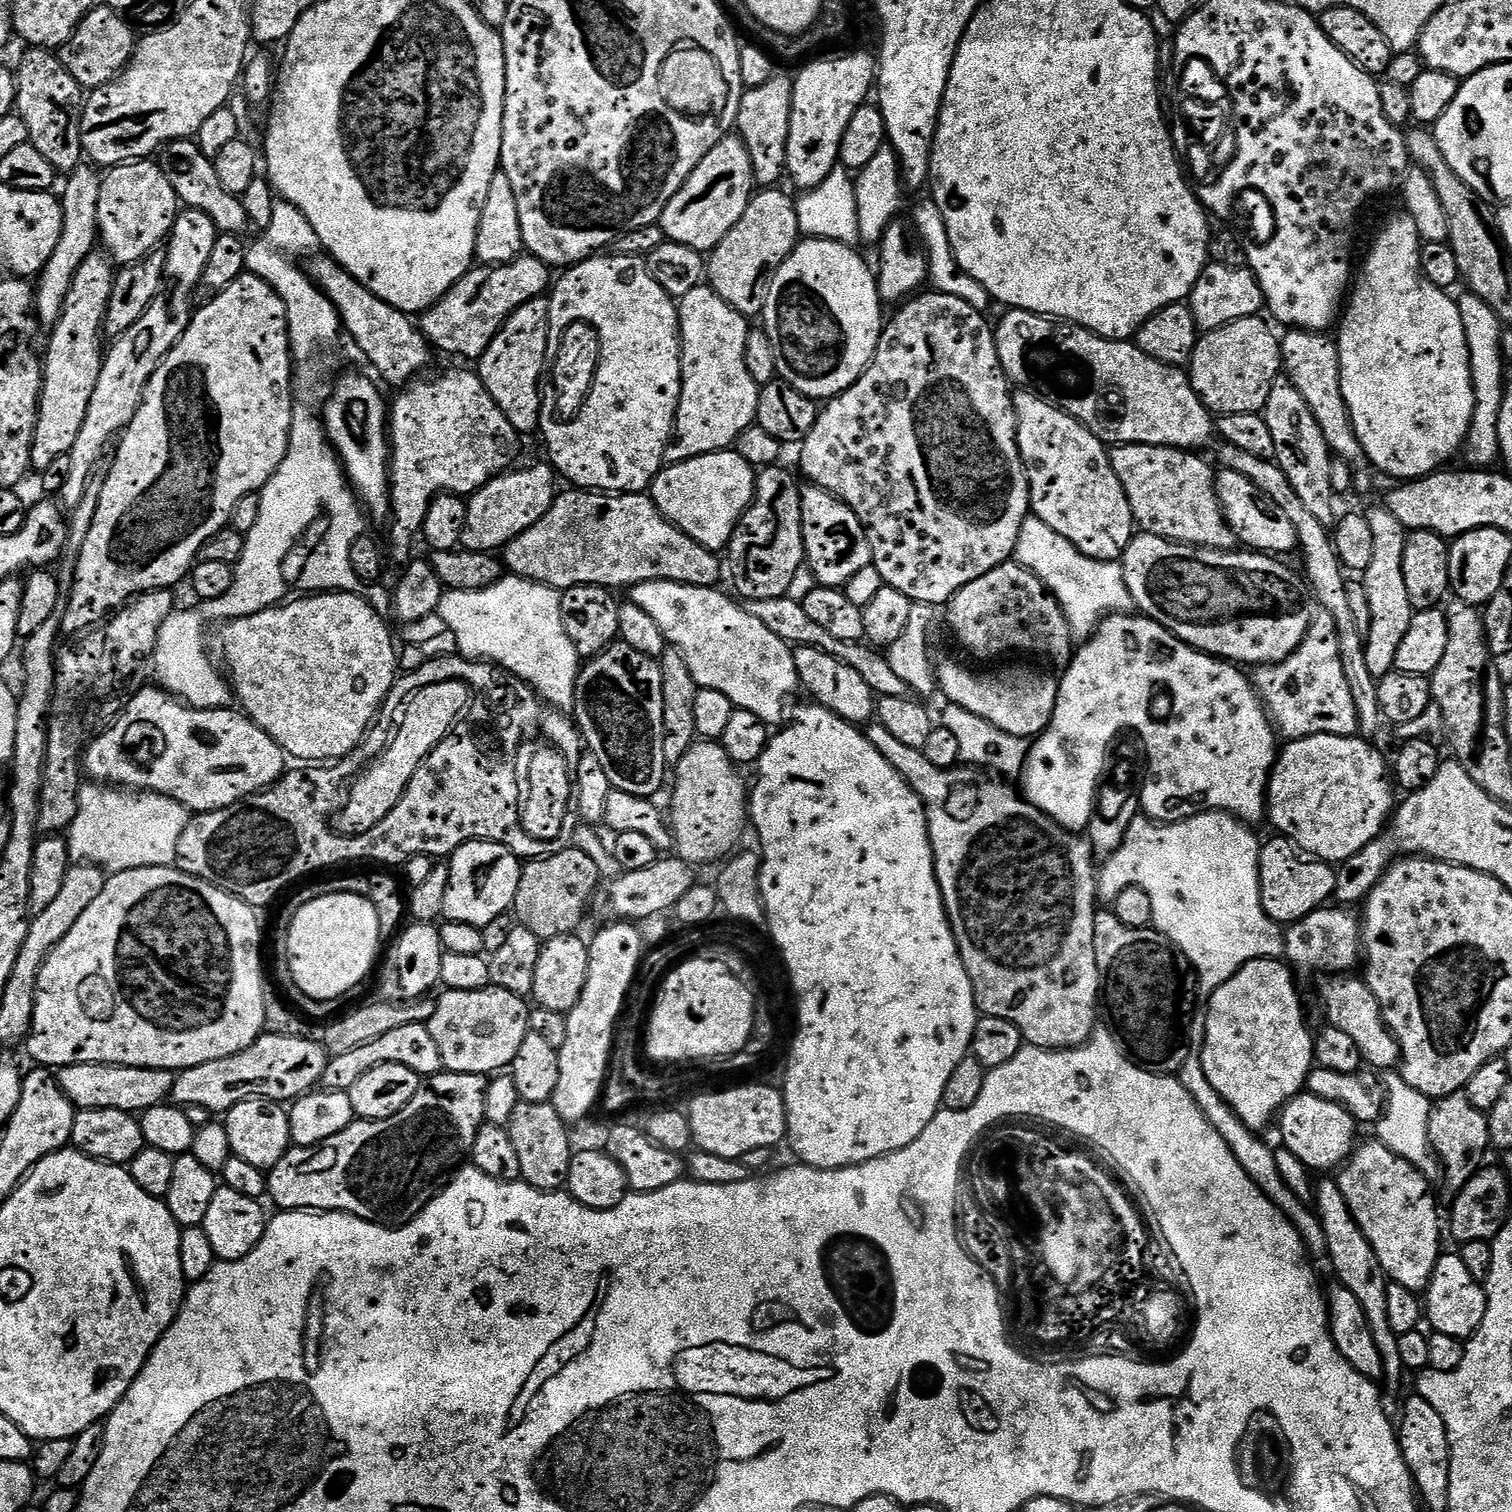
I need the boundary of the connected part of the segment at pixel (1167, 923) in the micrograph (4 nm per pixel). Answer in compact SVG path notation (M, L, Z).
M1199 812L1196 816L1191 816L1189 820L1183 820L1177 824L1158 824L1155 820L1137 818L1129 826L1127 834L1124 835L1122 846L1111 858L1103 861L1098 872L1097 893L1109 892L1109 897L1115 898L1118 893L1127 888L1141 888L1146 890L1146 894L1150 894L1153 917L1164 916L1162 931L1165 938L1178 949L1179 955L1183 959L1185 956L1189 960L1185 961L1194 969L1199 991L1204 994L1218 991L1238 969L1246 966L1252 960L1280 960L1284 956L1285 933L1282 931L1281 925L1268 917L1260 901L1260 850L1262 844L1261 841L1256 841L1256 836L1252 832L1255 831L1249 825L1242 820L1237 820L1229 812Z

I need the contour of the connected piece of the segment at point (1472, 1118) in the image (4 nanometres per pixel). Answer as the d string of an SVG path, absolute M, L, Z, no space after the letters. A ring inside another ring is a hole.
M1463 1091L1443 1096L1432 1104L1428 1115L1428 1141L1439 1171L1444 1171L1444 1184L1452 1194L1460 1192L1474 1174L1485 1167L1484 1155L1490 1152L1488 1117L1479 1112Z

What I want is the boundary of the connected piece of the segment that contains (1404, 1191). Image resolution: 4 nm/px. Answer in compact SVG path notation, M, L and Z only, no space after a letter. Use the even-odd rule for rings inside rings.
M1361 1143L1352 1153L1347 1164L1338 1172L1338 1183L1342 1190L1342 1198L1346 1198L1346 1206L1354 1214L1362 1234L1374 1246L1374 1254L1378 1254L1378 1262L1382 1270L1393 1284L1406 1286L1412 1292L1420 1294L1425 1291L1434 1274L1434 1266L1440 1260L1440 1216L1436 1213L1436 1200L1428 1189L1429 1177L1415 1168L1402 1157L1394 1155L1384 1144Z

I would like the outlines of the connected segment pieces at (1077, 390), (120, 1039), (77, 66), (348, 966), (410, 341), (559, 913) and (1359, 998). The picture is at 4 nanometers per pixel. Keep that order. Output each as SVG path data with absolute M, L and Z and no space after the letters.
M1019 310L1005 311L1004 321L995 329L998 358L1009 381L1016 386L1031 386L1036 395L1064 409L1085 424L1106 446L1149 444L1163 448L1204 450L1212 440L1213 413L1198 398L1189 373L1184 368L1169 368L1150 358L1145 349L1128 340L1106 340L1087 328L1061 326L1047 316Z
M175 866L167 868L135 868L134 870L126 870L125 872L109 875L102 894L98 894L98 898L94 898L94 902L90 902L90 906L86 909L86 914L82 914L82 918L78 918L78 922L74 922L74 930L70 930L70 934L66 934L66 938L62 938L62 942L58 942L58 946L48 955L48 961L42 966L40 977L36 983L36 1005L32 1015L32 1031L26 1040L29 1054L36 1059L35 1063L37 1065L53 1070L66 1068L69 1064L117 1064L127 1068L171 1068L173 1070L183 1070L198 1066L202 1062L214 1062L218 1058L226 1058L246 1050L246 1046L253 1044L264 1032L264 1015L266 1014L266 1006L264 1005L266 981L264 981L264 968L260 965L260 920L256 916L259 916L257 909L253 908L251 904L240 900L234 894L230 894L210 882L206 882L202 878L186 874L181 868Z
M107 6L91 8L74 30L74 34L58 50L60 61L70 70L70 74L79 82L81 88L91 90L100 88L117 79L132 61L132 54L138 43L133 25L119 12Z
M332 892L306 901L293 914L288 928L288 968L301 997L336 1002L339 996L358 987L367 978L372 963L373 968L377 963L380 943L378 914L367 895Z
M320 254L316 258L312 265L307 265L306 271L338 310L340 321L358 342L364 360L372 363L373 370L388 384L404 386L413 378L419 377L423 373L420 371L427 366L428 359L434 352L427 338L420 333L419 327L414 323L413 317L382 302L331 256Z
M566 846L558 854L544 856L541 860L527 861L520 869L520 881L518 882L518 894L514 898L512 908L514 909L514 920L519 927L530 930L542 942L547 942L559 936L570 936L577 931L576 927L584 920L584 915L588 912L588 904L593 903L597 895L596 887L600 884L601 865L590 858L590 854L585 852L583 847Z
M1328 978L1320 988L1320 1000L1324 1003L1325 1014L1328 1015L1327 1023L1338 1030L1346 1030L1346 1034L1354 1038L1358 1050L1362 1050L1365 1065L1376 1070L1395 1069L1400 1058L1400 1047L1384 1024L1384 1017L1380 1015L1380 1007L1370 986L1360 978L1348 979L1352 978Z

